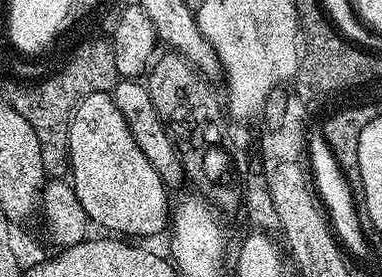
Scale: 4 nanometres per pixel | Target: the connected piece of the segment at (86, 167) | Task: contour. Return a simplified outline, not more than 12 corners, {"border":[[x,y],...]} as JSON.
{"border":[[112,95],[70,120],[69,171],[96,227],[171,224],[167,185]]}

